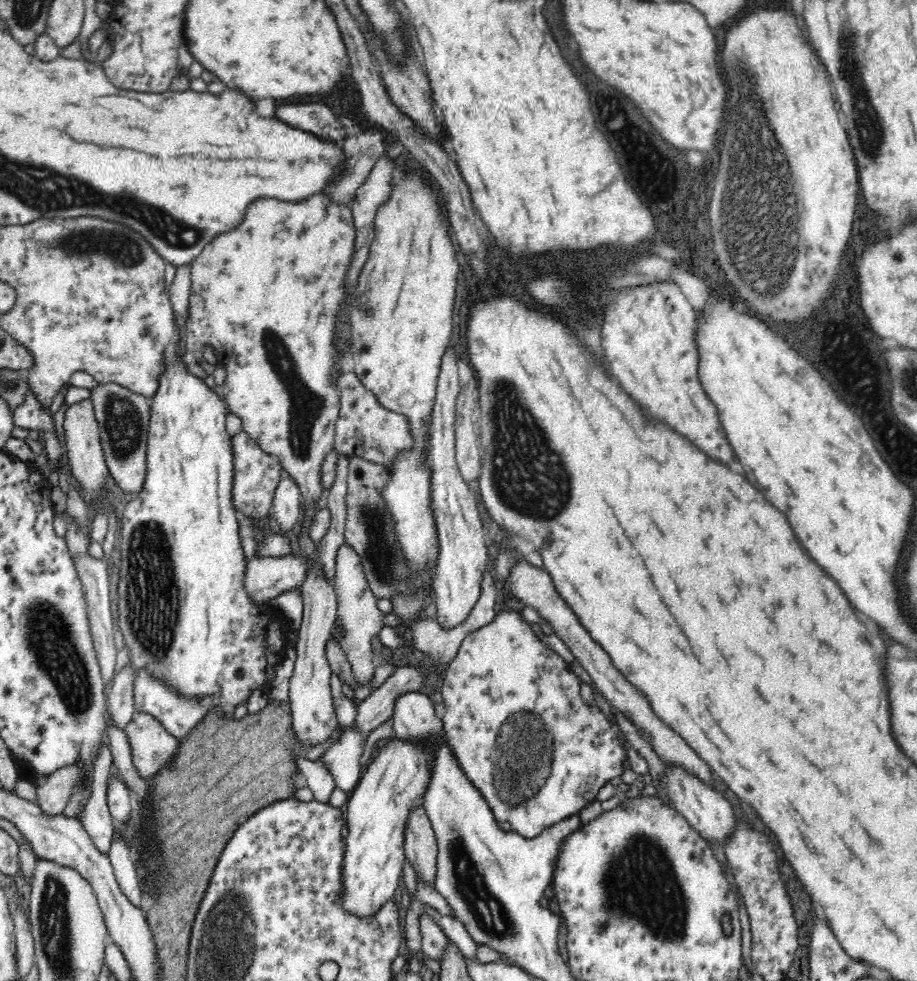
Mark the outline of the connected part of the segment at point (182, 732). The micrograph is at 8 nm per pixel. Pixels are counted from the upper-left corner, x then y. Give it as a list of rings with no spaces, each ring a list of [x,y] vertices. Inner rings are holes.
[[[138,671],[134,676],[134,708],[135,712],[148,713],[154,719],[162,723],[162,727],[170,733],[171,736],[178,740],[184,739],[190,735],[190,730],[209,713],[212,706],[218,702],[214,697],[204,697],[203,699],[194,700],[186,699],[178,693],[174,693],[172,689],[168,688],[166,683],[162,683],[160,679],[154,679],[148,671]]]

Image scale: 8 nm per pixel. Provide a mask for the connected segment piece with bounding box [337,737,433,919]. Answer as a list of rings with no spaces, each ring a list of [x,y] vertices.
[[[395,737],[380,749],[376,760],[364,769],[359,784],[348,800],[346,824],[348,836],[344,840],[344,856],[342,856],[341,885],[338,892],[338,903],[346,913],[360,919],[371,919],[396,894],[396,888],[403,876],[405,848],[404,824],[413,807],[422,805],[424,790],[429,784],[429,767],[433,760],[431,750],[423,748],[423,744],[409,744]]]

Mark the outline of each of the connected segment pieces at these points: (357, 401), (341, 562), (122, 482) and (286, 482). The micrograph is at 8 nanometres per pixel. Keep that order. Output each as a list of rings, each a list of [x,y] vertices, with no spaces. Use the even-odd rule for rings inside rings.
[[[353,372],[342,373],[337,383],[338,418],[333,444],[337,452],[350,459],[352,456],[358,456],[386,467],[392,464],[392,458],[396,456],[398,448],[412,448],[410,425],[404,415],[384,409],[374,394],[358,381],[358,377]]]
[[[347,542],[340,544],[338,556],[336,556],[336,568],[333,585],[334,593],[336,593],[336,620],[334,620],[334,629],[338,629],[340,638],[338,643],[343,647],[350,667],[352,667],[352,677],[358,686],[366,686],[372,683],[375,676],[376,665],[372,661],[372,647],[370,640],[380,632],[382,628],[382,613],[376,605],[376,597],[373,590],[369,587],[367,578],[364,574],[360,555]],[[356,566],[356,568],[352,568]]]
[[[115,383],[99,384],[89,390],[99,424],[101,445],[109,468],[109,475],[125,493],[140,492],[146,476],[147,434],[151,417],[150,400]]]
[[[289,477],[280,479],[274,490],[271,515],[280,525],[280,536],[282,537],[293,529],[302,514],[300,494],[299,486],[294,479]]]

